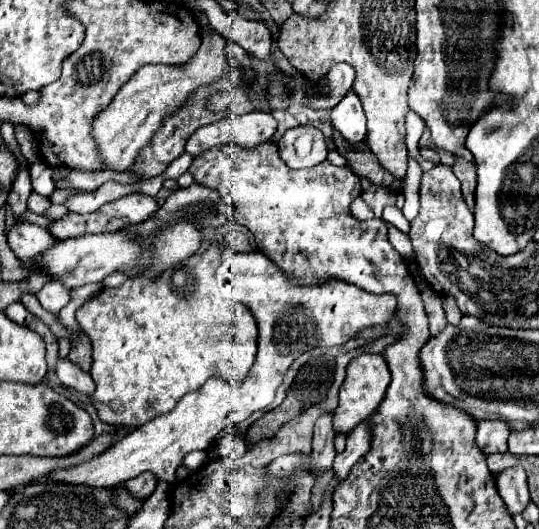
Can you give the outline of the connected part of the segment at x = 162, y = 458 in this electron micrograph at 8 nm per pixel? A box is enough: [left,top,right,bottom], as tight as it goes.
[40,247,396,487]

